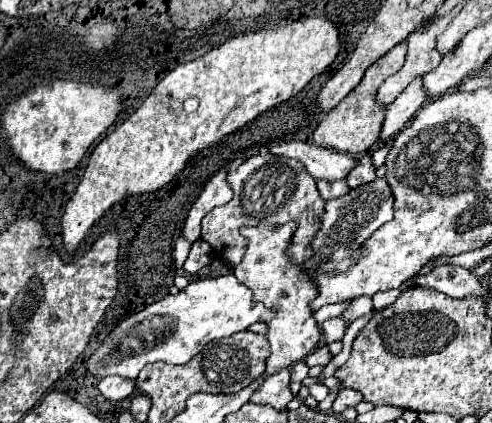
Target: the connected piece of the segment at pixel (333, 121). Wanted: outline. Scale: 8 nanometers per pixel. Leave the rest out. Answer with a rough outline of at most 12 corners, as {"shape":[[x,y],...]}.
{"shape":[[403,40],[315,128],[317,146],[367,152],[385,104],[377,90],[403,68]]}

